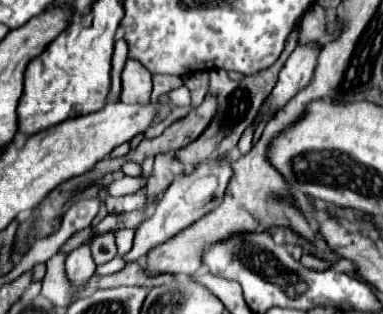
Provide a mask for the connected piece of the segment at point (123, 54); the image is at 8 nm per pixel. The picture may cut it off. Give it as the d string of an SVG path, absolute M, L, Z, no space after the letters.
M122 38L115 43L112 56L111 93L118 101L121 92L121 73L127 60L128 45Z

